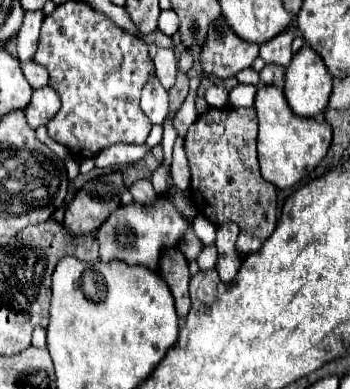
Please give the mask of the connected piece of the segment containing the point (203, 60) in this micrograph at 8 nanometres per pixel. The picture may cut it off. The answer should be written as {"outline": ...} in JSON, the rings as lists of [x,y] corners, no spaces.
{"outline":[[[224,16],[208,26],[208,36],[200,52],[200,64],[206,74],[216,78],[236,76],[240,70],[250,68],[256,56],[258,46],[236,36]]]}

